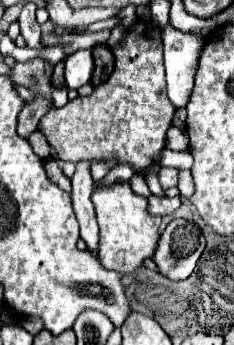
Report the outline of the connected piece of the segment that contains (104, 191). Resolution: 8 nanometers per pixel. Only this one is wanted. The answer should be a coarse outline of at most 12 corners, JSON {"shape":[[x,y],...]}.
{"shape":[[129,182],[95,186],[99,262],[127,274],[153,256],[161,218]]}

